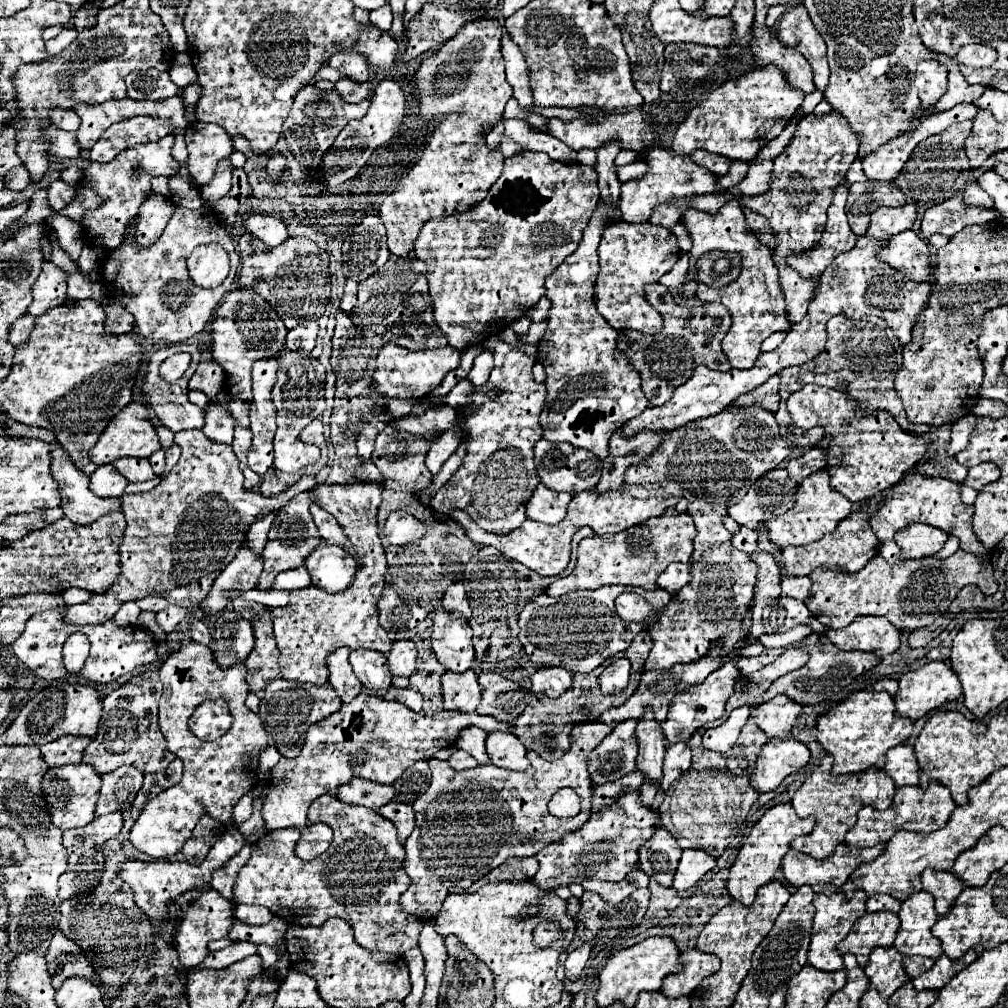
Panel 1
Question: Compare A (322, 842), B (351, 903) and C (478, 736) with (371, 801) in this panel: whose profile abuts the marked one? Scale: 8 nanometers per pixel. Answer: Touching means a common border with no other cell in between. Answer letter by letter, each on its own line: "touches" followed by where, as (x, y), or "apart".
A: touches (363, 778)
B: touches (354, 804)
C: apart

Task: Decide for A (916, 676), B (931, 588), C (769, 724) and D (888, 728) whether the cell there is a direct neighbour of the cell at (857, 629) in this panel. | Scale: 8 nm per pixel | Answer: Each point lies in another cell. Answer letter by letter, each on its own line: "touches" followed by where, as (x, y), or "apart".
A: apart
B: touches (867, 615)
C: apart
D: apart

